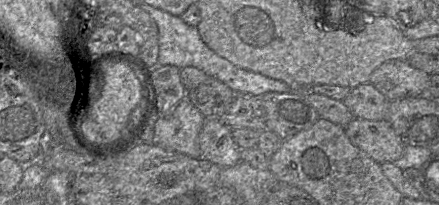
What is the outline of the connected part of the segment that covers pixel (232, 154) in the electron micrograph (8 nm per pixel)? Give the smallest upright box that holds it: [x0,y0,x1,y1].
[199,117,241,168]

